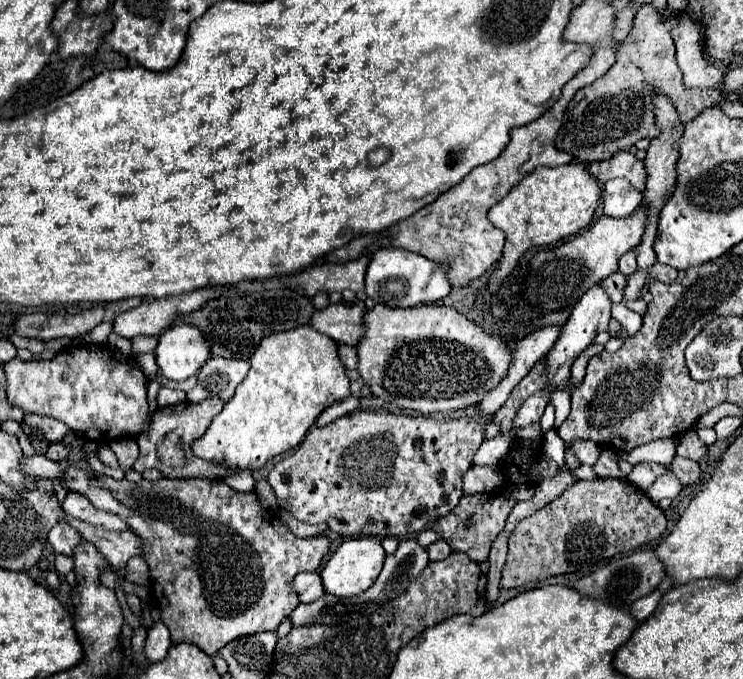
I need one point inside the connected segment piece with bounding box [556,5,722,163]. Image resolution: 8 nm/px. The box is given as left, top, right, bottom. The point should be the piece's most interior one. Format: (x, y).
(615, 111)

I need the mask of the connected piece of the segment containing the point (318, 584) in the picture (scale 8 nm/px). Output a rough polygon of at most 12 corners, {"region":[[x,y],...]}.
{"region":[[318,571],[298,573],[294,591],[302,603],[326,593]]}

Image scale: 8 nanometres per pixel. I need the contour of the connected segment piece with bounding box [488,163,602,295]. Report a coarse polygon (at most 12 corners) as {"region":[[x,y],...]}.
{"region":[[578,163],[538,167],[488,211],[506,233],[490,293],[530,247],[594,217],[598,181]]}

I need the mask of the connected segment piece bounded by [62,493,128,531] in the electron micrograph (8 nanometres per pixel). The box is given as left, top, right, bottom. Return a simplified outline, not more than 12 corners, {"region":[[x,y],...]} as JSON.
{"region":[[68,493],[62,507],[70,517],[125,531],[118,515],[96,509],[84,495]]}

